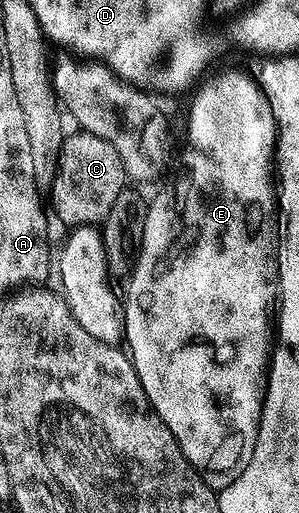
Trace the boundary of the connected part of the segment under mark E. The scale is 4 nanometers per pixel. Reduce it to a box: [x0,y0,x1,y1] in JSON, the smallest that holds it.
[123,71,279,493]

